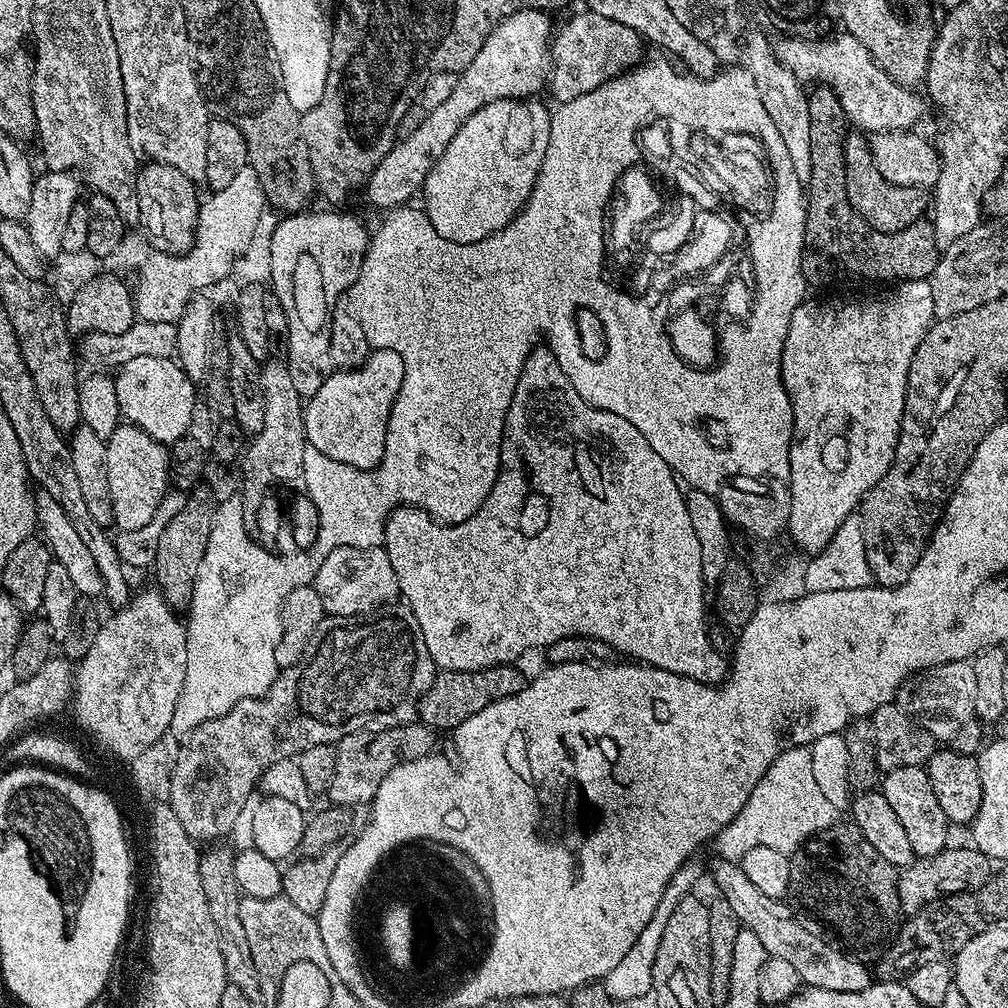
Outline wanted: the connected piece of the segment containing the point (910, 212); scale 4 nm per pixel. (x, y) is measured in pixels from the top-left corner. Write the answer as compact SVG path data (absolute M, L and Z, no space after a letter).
M852 130L845 138L846 193L851 206L858 215L879 232L906 230L914 221L921 219L929 211L930 196L925 189L894 186L886 182L882 174L872 164L872 145L863 131Z

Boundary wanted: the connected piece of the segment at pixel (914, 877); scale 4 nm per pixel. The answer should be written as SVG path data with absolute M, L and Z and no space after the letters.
M949 846L933 856L921 856L899 873L898 898L900 911L905 917L918 914L926 905L941 899L942 894L969 892L982 886L991 878L994 871L992 857L979 852L974 846L967 847Z

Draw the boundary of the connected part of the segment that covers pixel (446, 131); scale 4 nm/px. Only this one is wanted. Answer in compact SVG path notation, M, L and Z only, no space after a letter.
M519 8L514 14L492 27L482 50L470 62L470 66L459 73L450 98L430 110L418 126L418 130L401 135L395 146L382 158L380 165L368 177L366 193L376 208L391 210L409 203L412 195L424 187L424 180L430 174L434 162L442 158L442 150L450 146L450 138L462 130L466 118L482 106L495 100L519 100L532 98L536 92L545 91L550 75L550 45L554 35L554 23L547 11L538 8Z

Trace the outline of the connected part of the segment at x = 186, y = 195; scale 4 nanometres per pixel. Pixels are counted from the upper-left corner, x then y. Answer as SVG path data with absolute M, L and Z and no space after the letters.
M148 162L137 171L136 189L140 224L148 231L148 240L155 251L165 252L170 256L180 256L192 249L202 203L201 197L196 197L196 188L194 181L186 178L182 170L169 164Z

